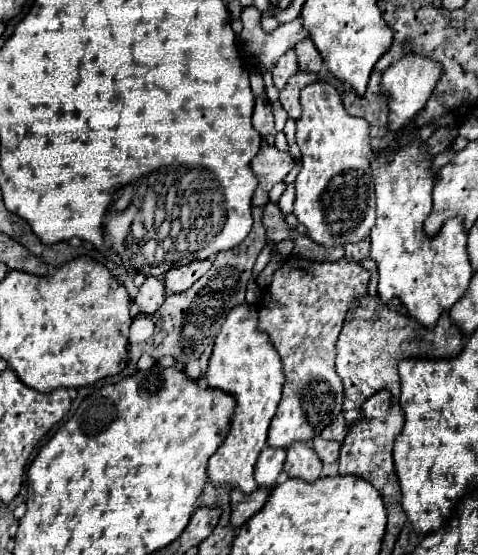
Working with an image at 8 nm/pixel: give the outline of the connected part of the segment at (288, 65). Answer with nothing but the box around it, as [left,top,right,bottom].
[273,49,299,91]

